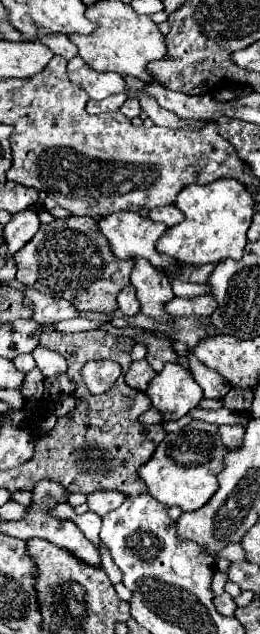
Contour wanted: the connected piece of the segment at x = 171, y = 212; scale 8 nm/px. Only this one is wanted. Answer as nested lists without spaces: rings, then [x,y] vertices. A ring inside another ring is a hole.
[[[162,206],[162,208],[156,208],[156,210],[150,210],[150,220],[154,222],[164,222],[166,226],[176,226],[178,222],[184,220],[182,216],[182,210],[178,210],[176,206]]]

